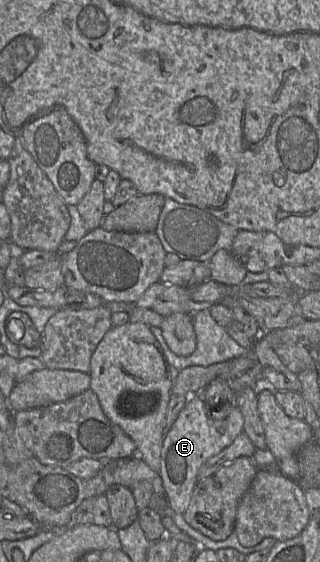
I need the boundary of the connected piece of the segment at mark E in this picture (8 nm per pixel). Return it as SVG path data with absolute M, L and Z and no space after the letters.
M200 394L190 395L170 430L165 434L161 451L160 476L169 508L183 514L198 482L202 465L229 446L243 432L244 418L236 404L232 404L225 419L213 419Z

